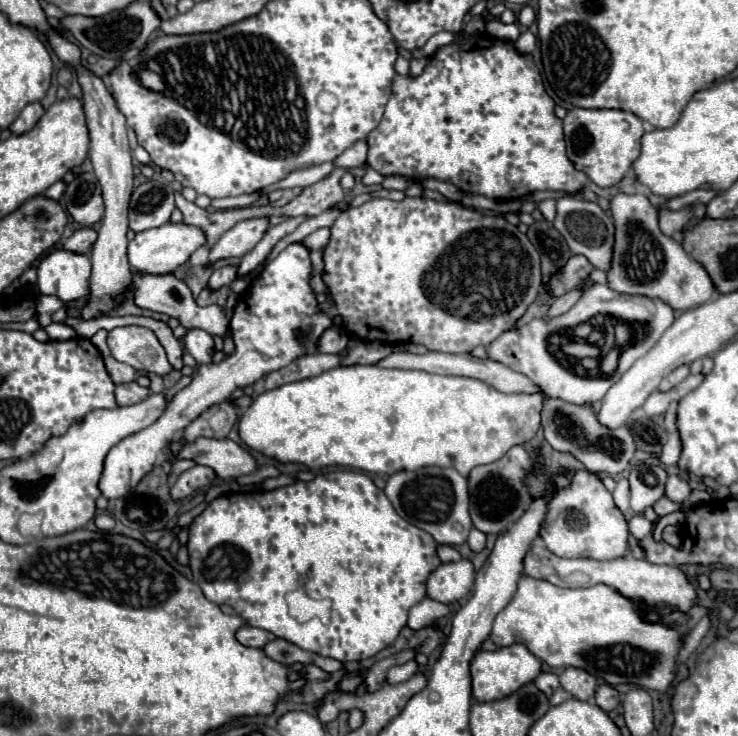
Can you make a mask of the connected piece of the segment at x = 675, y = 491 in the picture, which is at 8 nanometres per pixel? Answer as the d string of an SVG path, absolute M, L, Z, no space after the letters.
M670 475L666 481L666 497L676 503L686 503L690 497L690 485L680 475Z

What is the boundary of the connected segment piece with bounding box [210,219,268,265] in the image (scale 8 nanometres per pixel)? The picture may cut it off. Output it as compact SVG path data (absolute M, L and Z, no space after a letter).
M248 219L236 223L232 229L228 229L216 245L210 249L210 265L220 261L220 259L230 259L230 257L242 257L248 251L256 247L256 243L262 239L264 231L268 229L266 219Z

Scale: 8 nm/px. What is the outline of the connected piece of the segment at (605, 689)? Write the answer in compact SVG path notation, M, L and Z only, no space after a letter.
M604 683L604 685L600 685L600 687L596 689L594 703L596 703L602 711L610 713L610 711L614 711L614 709L618 707L618 703L620 703L620 695L618 695L616 689L612 689L610 685Z

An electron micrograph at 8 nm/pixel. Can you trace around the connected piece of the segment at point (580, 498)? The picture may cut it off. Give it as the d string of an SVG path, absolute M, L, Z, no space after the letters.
M582 469L574 471L566 487L556 483L556 497L548 501L548 513L538 535L542 537L546 549L558 557L616 559L628 555L628 525L624 515L614 505L612 495L602 481L594 473Z

